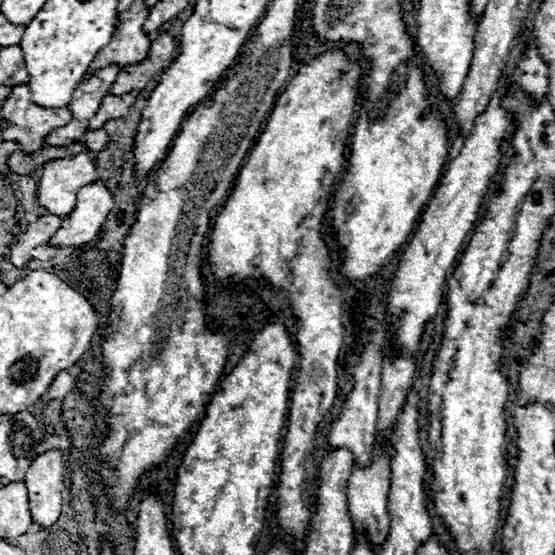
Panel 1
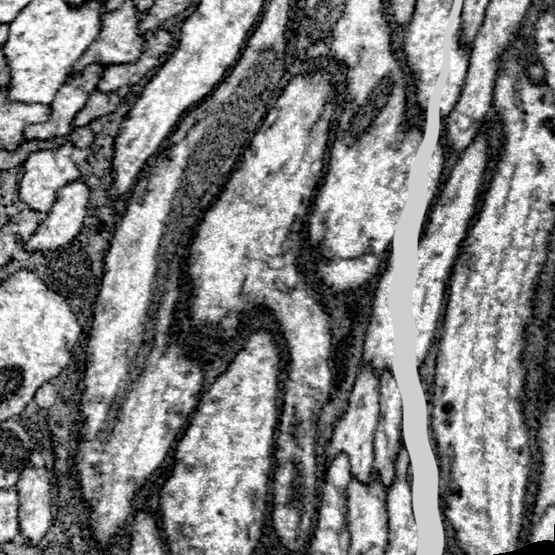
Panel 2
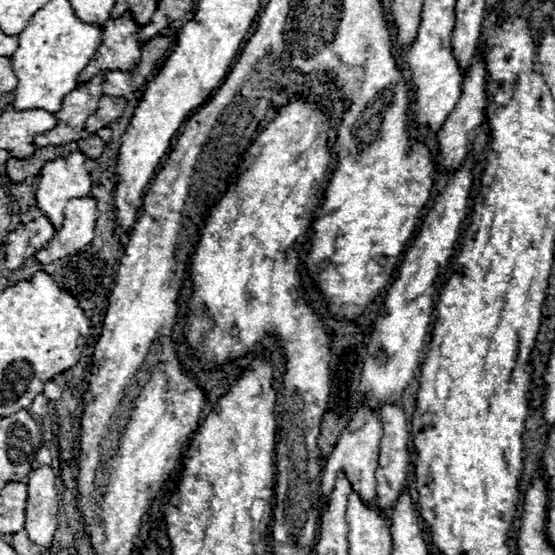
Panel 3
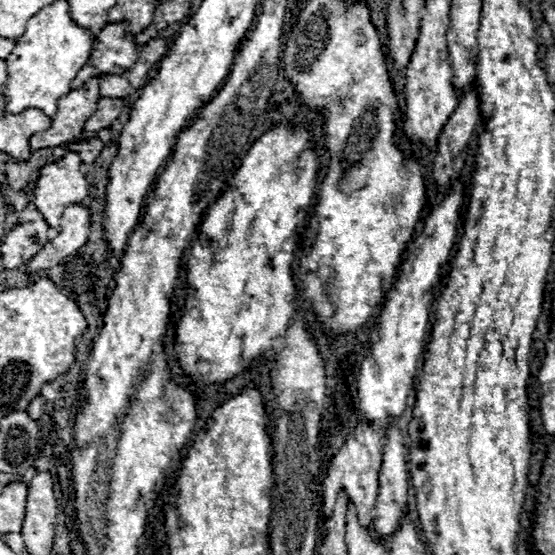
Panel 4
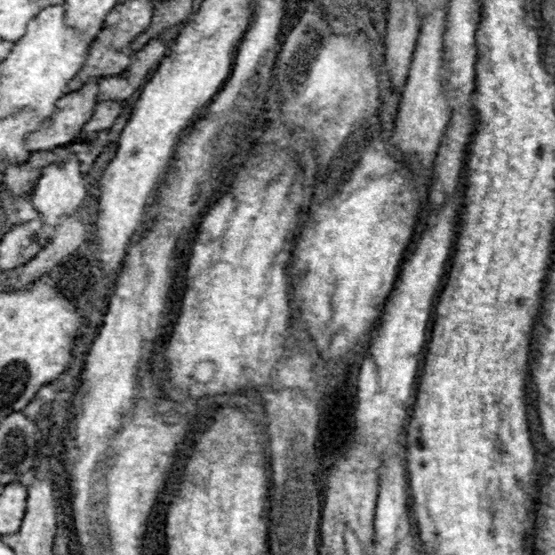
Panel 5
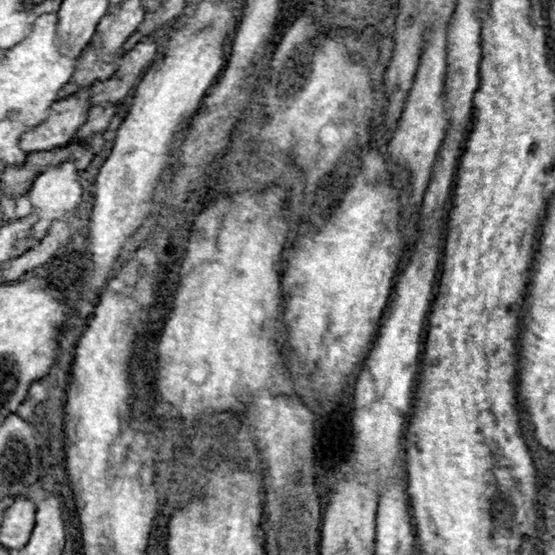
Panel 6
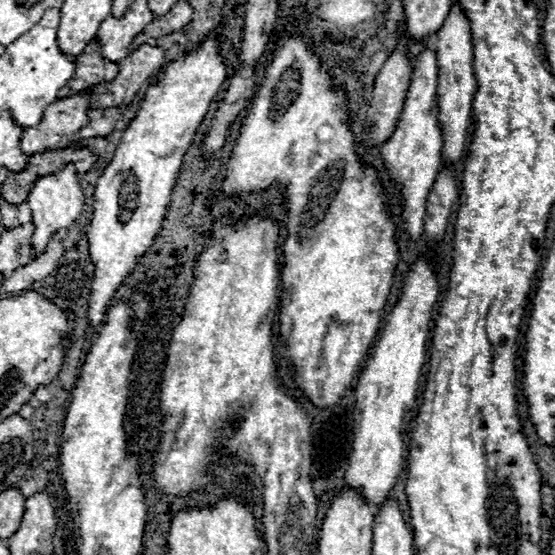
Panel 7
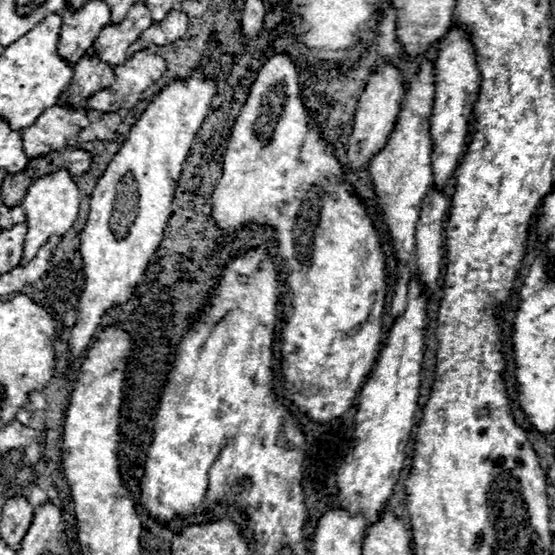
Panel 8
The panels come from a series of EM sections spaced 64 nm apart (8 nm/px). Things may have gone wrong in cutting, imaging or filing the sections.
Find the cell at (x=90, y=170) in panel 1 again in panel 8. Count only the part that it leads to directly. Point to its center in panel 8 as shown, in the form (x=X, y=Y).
(x=52, y=204)

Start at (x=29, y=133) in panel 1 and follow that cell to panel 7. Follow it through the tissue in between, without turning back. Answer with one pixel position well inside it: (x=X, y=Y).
(x=0, y=142)

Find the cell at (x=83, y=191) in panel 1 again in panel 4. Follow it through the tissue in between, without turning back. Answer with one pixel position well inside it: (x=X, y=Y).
(x=76, y=220)

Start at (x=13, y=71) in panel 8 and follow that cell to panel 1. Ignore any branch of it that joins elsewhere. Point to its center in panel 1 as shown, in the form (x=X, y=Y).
(x=68, y=34)

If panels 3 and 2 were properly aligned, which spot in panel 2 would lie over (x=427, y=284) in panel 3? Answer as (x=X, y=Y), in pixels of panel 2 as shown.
(x=435, y=278)

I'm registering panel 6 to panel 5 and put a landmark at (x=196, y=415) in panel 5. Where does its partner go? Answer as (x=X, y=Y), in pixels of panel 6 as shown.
(x=192, y=420)

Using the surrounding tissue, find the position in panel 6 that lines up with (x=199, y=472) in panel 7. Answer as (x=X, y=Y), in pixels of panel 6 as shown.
(x=197, y=482)

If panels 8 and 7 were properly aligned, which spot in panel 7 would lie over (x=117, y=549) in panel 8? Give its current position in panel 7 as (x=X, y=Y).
(x=114, y=545)

